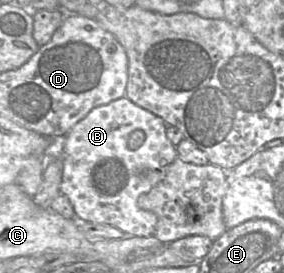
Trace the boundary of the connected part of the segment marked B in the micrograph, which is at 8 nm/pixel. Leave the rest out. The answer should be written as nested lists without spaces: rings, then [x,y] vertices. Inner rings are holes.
[[[126,96],[92,109],[79,121],[65,135],[61,156],[63,172],[60,193],[69,199],[75,217],[78,220],[114,226],[125,236],[154,236],[157,216],[151,211],[141,209],[137,200],[164,178],[167,168],[178,157],[176,147],[167,138],[166,129],[167,124],[161,117],[136,105]],[[135,130],[145,133],[145,141],[138,149],[130,150],[128,139]]]

